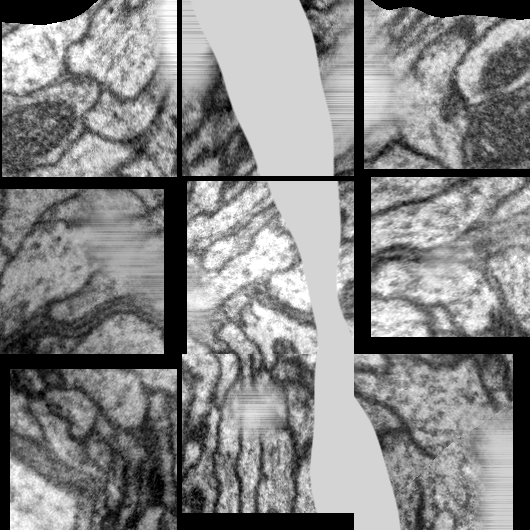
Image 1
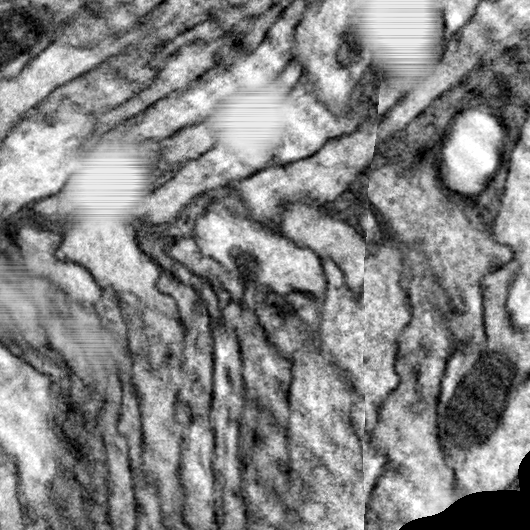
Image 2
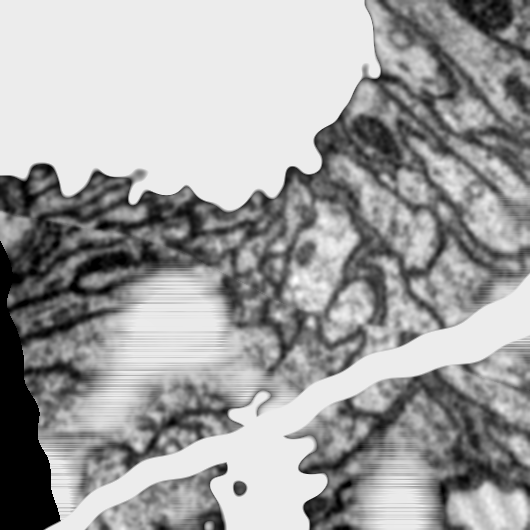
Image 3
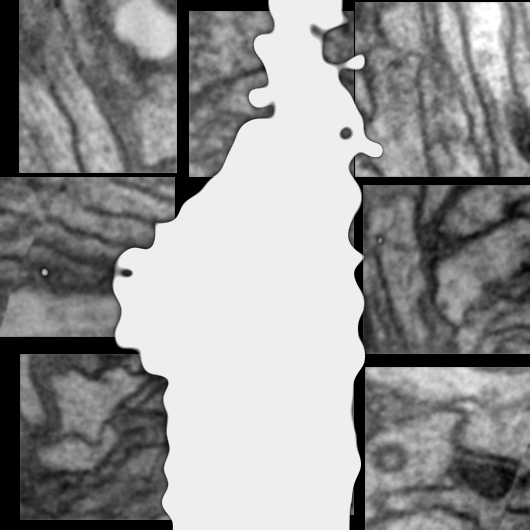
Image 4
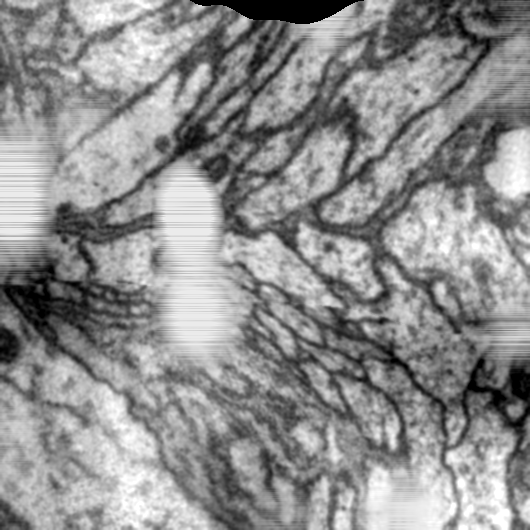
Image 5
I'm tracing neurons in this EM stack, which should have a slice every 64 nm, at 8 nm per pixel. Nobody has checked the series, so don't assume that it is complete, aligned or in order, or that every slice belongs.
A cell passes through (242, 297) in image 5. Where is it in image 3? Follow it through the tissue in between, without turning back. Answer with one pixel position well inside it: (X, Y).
(251, 253)

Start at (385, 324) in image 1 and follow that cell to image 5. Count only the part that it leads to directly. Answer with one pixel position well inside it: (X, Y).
(272, 263)

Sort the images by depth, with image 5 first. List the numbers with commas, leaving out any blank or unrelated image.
5, 4, 3, 2, 1

